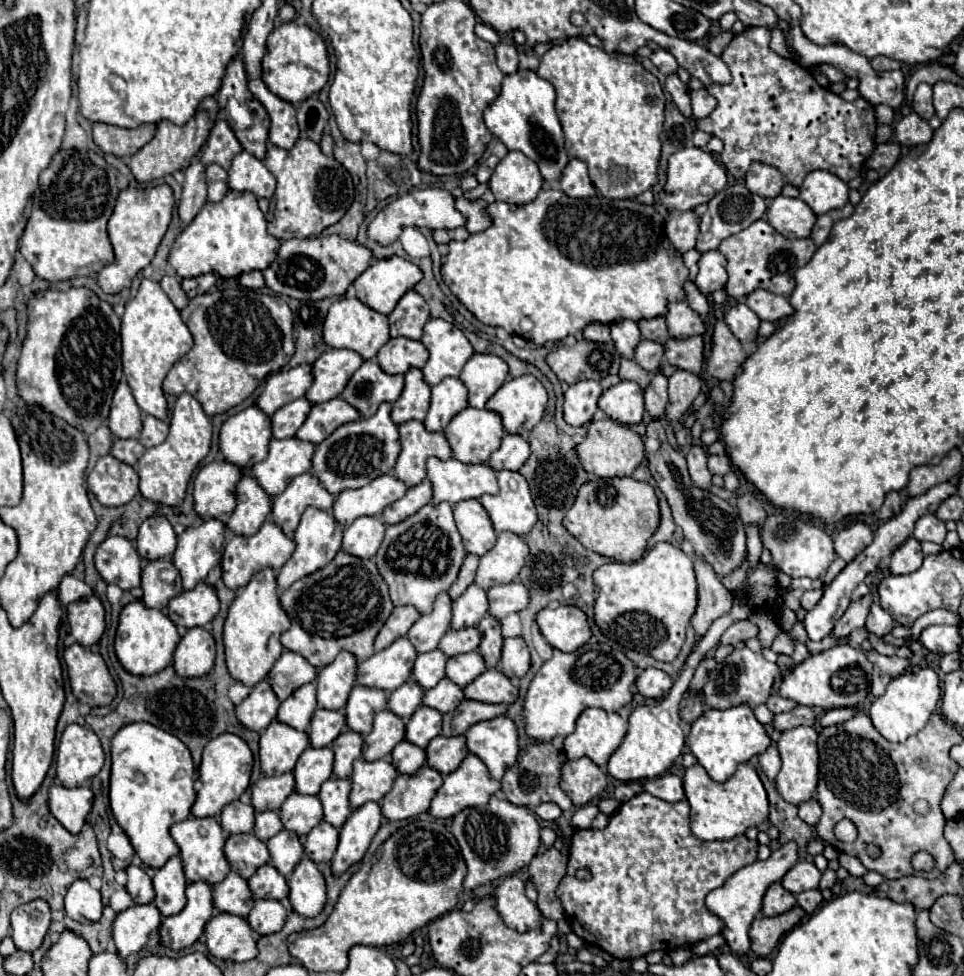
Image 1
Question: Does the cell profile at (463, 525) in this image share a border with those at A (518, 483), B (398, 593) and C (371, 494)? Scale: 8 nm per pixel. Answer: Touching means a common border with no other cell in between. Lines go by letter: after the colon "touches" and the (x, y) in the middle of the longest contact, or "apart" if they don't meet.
A: touches (487, 516)
B: touches (457, 530)
C: apart

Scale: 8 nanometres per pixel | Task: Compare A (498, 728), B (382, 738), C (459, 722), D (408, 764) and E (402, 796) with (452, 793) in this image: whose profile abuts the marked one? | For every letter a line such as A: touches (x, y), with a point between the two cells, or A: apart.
A: touches (485, 766)
B: apart
C: apart
D: apart
E: touches (435, 793)

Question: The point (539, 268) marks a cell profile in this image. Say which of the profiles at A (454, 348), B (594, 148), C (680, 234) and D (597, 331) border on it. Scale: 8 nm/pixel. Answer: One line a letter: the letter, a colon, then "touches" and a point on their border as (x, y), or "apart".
A: apart
B: touches (613, 198)
C: touches (667, 240)
D: touches (591, 322)

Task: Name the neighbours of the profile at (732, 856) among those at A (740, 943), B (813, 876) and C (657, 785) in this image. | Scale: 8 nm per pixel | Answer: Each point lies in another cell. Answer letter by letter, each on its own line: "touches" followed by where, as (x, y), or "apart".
A: touches (720, 887)
B: apart
C: touches (662, 799)

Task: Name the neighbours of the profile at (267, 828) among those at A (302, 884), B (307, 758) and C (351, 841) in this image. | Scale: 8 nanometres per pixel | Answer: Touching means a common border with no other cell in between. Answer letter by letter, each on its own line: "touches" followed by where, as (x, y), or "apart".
A: apart
B: apart
C: apart

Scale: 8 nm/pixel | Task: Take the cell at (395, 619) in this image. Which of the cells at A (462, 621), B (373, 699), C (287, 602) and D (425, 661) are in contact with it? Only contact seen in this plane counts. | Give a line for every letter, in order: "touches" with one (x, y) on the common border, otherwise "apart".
A: apart
B: apart
C: touches (381, 628)
D: apart

